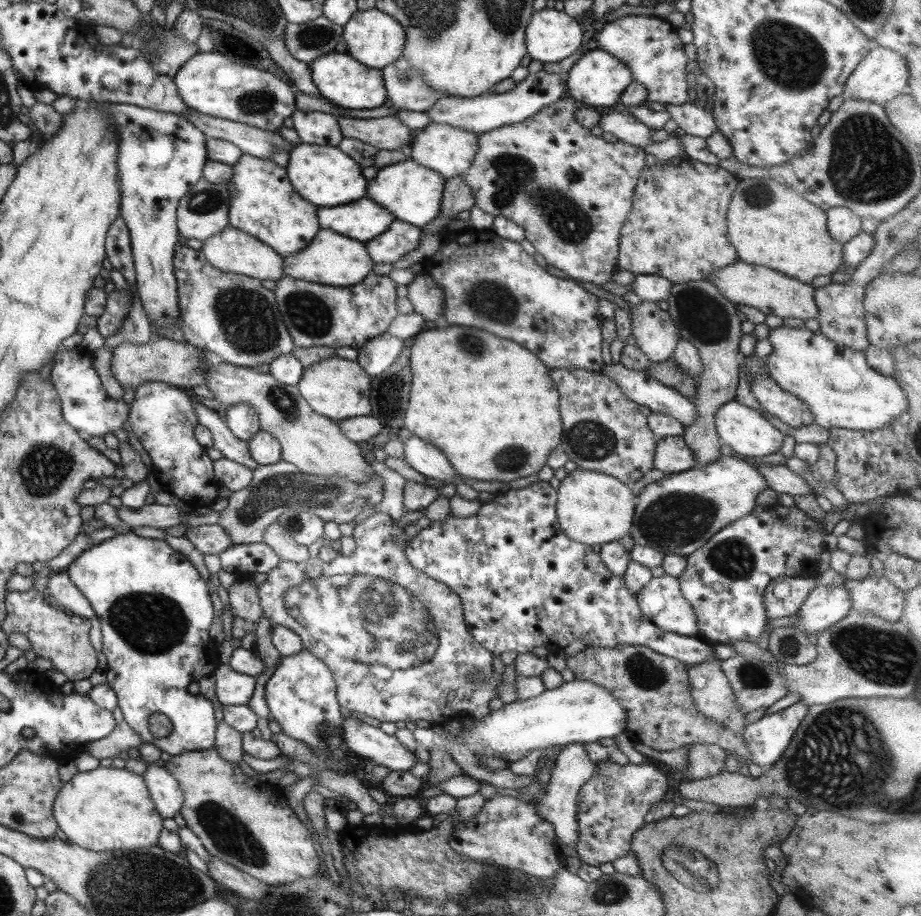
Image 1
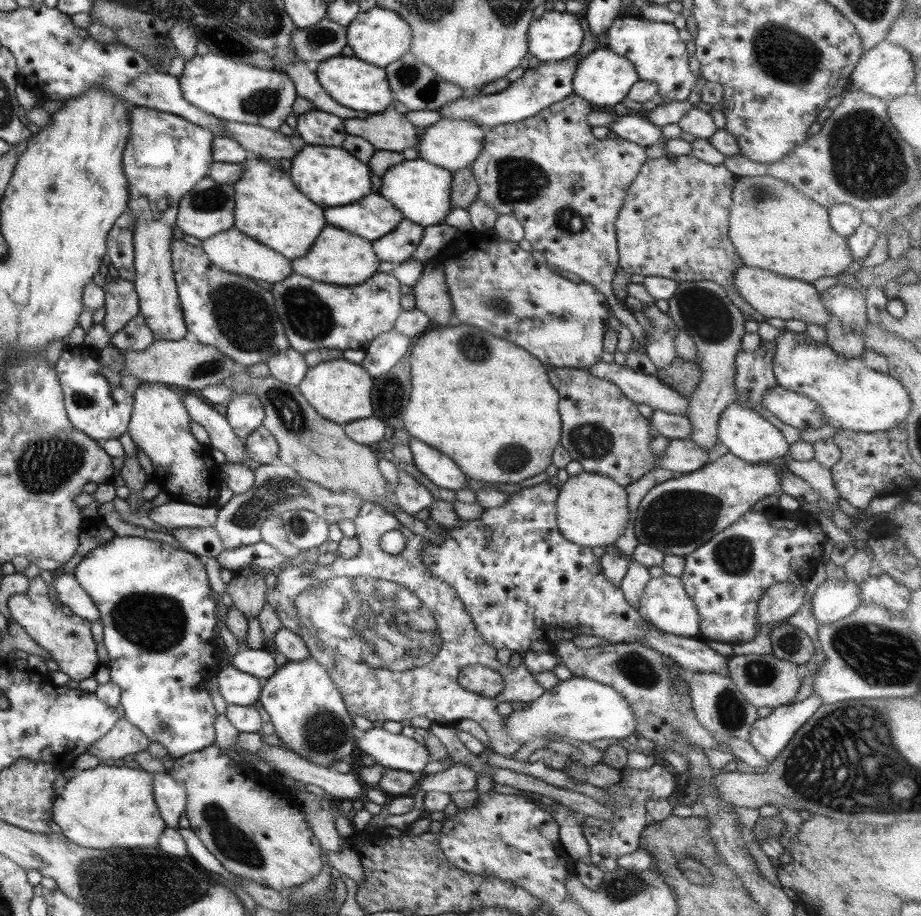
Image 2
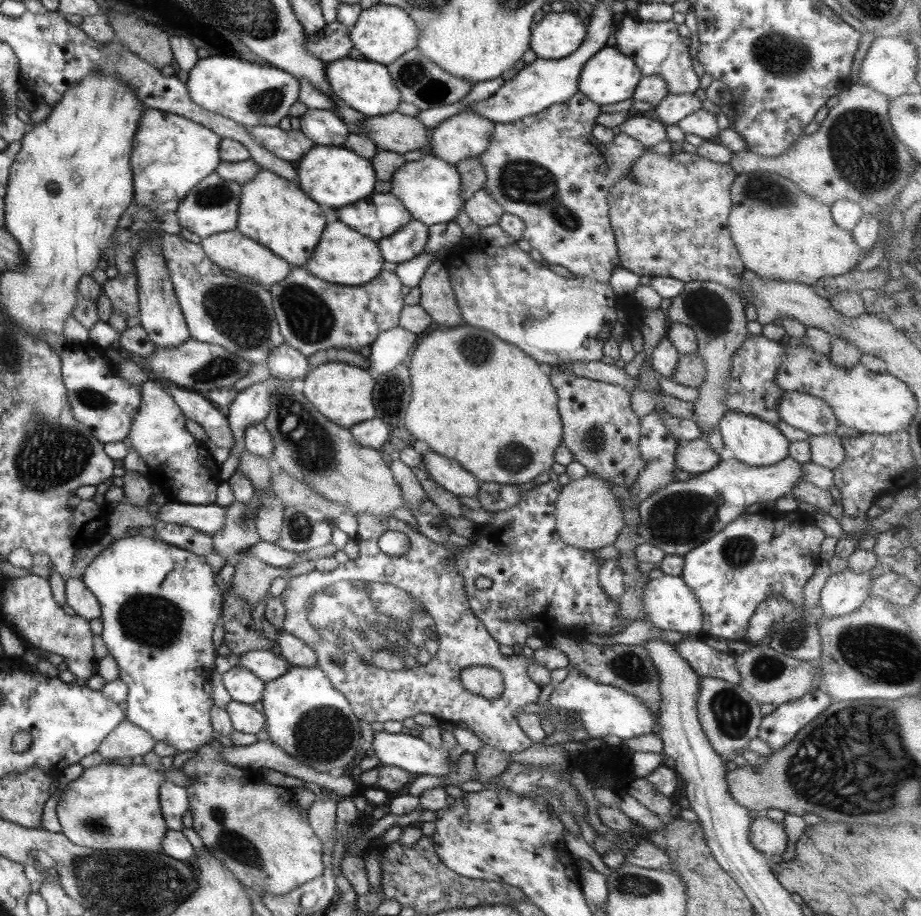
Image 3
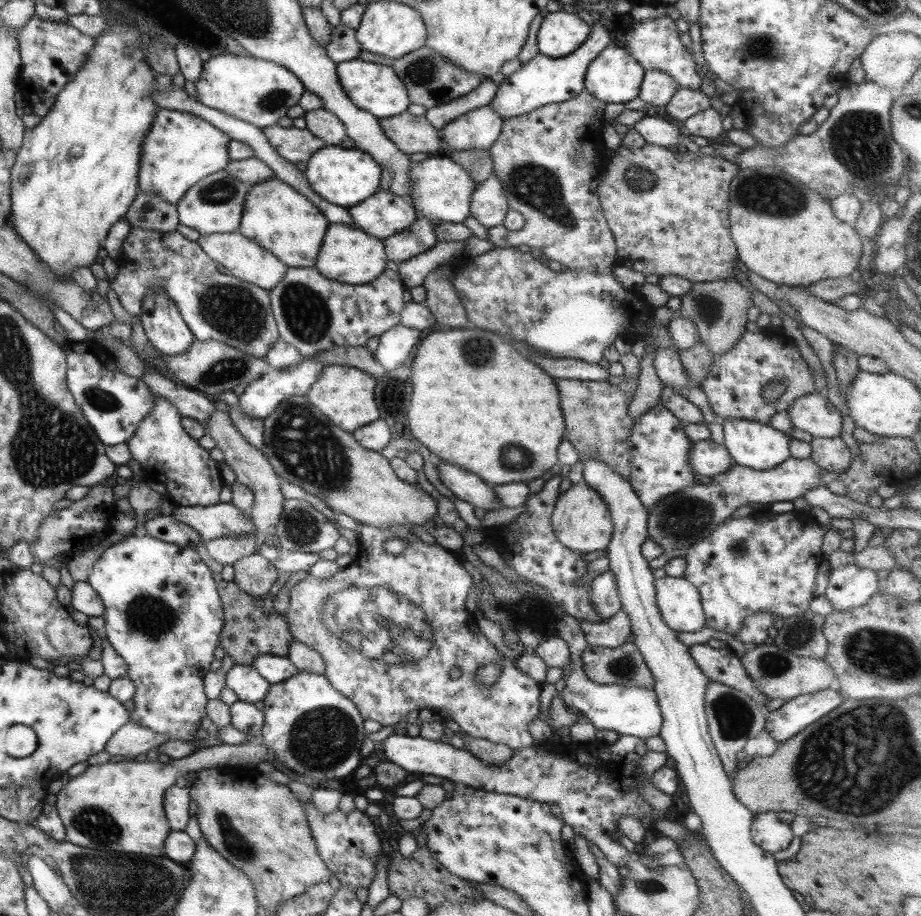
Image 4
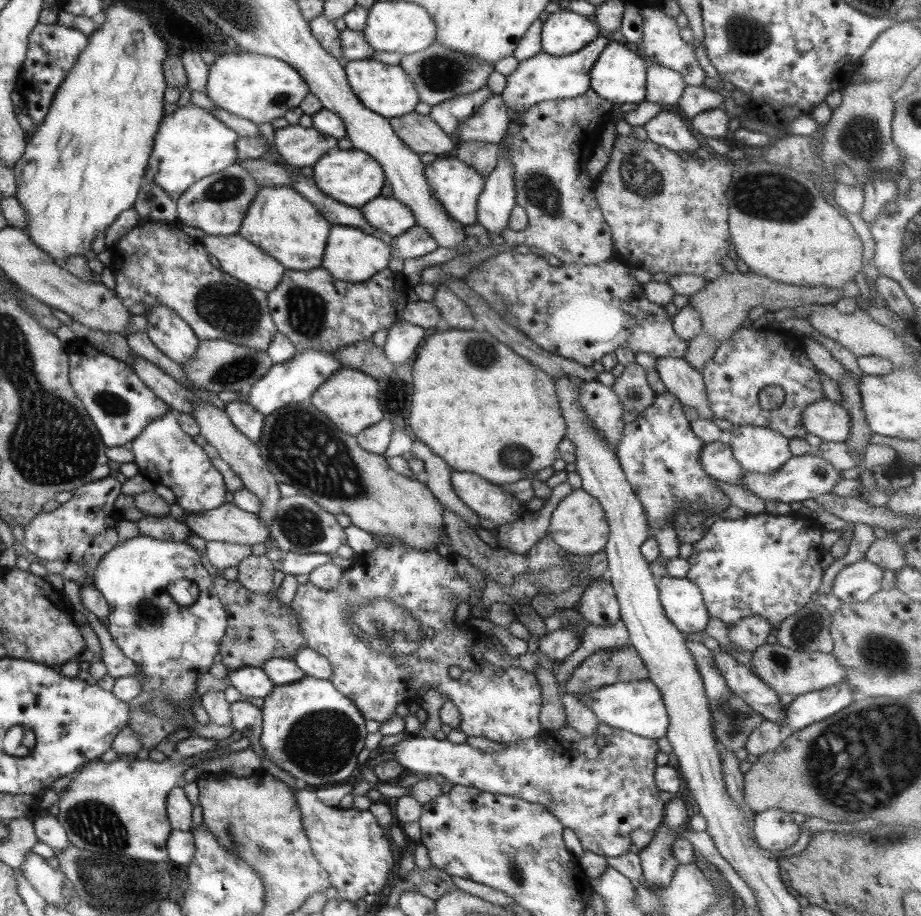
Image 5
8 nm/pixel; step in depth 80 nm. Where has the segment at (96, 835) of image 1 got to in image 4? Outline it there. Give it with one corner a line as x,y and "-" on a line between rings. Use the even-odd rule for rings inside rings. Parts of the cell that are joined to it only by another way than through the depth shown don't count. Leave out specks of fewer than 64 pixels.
260,740
241,745
203,744
193,754
181,759
170,759
166,764
155,759
149,762
108,761
71,777
56,793
54,805
63,823
64,838
75,846
161,856
164,851
163,841
170,831
162,806
163,792
176,782
179,773
196,774
203,768
219,766
241,769
247,768
247,765
257,766
261,762
275,763
273,754
-
117,834
121,834
121,838

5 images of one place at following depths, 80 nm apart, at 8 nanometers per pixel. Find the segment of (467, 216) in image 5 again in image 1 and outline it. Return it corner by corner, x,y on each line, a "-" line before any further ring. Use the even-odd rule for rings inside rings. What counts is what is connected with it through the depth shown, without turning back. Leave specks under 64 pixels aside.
406,158
403,162
376,169
375,177
366,184
365,197
384,208
395,220
420,228
438,216
444,182
438,172

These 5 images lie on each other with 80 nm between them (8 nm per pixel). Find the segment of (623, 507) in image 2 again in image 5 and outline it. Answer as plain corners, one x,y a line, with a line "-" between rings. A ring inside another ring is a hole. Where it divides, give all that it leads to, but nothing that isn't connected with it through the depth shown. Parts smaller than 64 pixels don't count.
581,487
563,497
550,515
547,535
569,554
592,555
603,550
608,538
608,526
600,504

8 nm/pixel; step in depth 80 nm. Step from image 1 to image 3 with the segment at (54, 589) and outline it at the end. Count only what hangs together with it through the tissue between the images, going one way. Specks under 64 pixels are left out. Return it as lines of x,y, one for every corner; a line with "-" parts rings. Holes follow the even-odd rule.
69,576
64,580
65,608
72,614
85,620
95,620
100,616
100,606
94,594
84,587
77,576

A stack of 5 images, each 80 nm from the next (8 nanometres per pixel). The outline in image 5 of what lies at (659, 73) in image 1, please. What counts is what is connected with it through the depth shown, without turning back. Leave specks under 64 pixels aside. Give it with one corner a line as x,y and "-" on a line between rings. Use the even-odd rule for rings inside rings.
648,5
642,19
641,42
638,45
631,46
637,54
648,64
657,64
665,68
670,68
673,72
683,79
683,82
691,86
699,86
703,82
704,73
702,72
695,55
693,54
693,46
685,43
679,37
679,27
675,23
675,19
665,13
660,5

